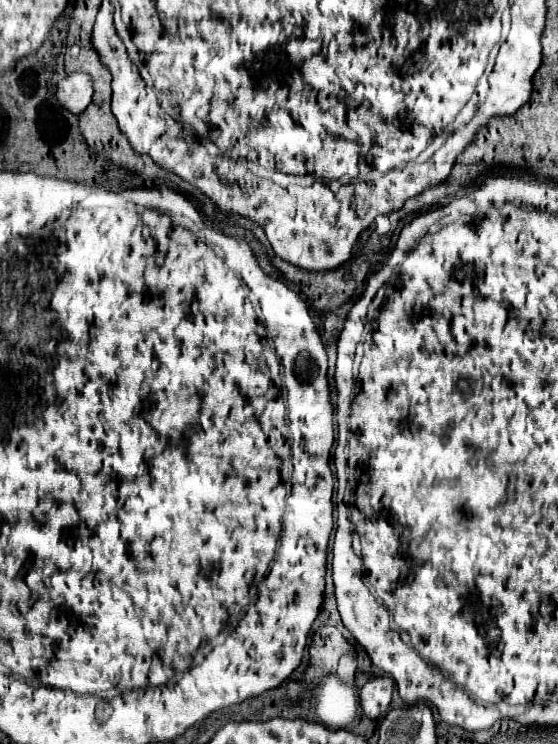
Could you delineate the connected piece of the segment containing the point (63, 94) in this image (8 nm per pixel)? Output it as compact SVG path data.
M74 73L64 77L58 83L56 91L58 105L74 115L80 115L92 101L92 85L90 85L90 75L86 73Z

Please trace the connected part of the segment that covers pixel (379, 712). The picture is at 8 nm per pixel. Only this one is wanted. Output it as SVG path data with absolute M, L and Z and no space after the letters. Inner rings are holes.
M374 677L360 689L362 711L370 719L380 719L388 713L392 703L394 681L390 677Z

